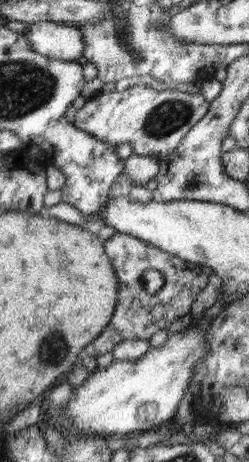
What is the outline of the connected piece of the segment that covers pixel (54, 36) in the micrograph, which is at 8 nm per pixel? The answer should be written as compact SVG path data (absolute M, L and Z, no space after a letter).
M33 22L25 34L32 50L46 58L72 62L82 58L85 40L81 27L60 22Z

